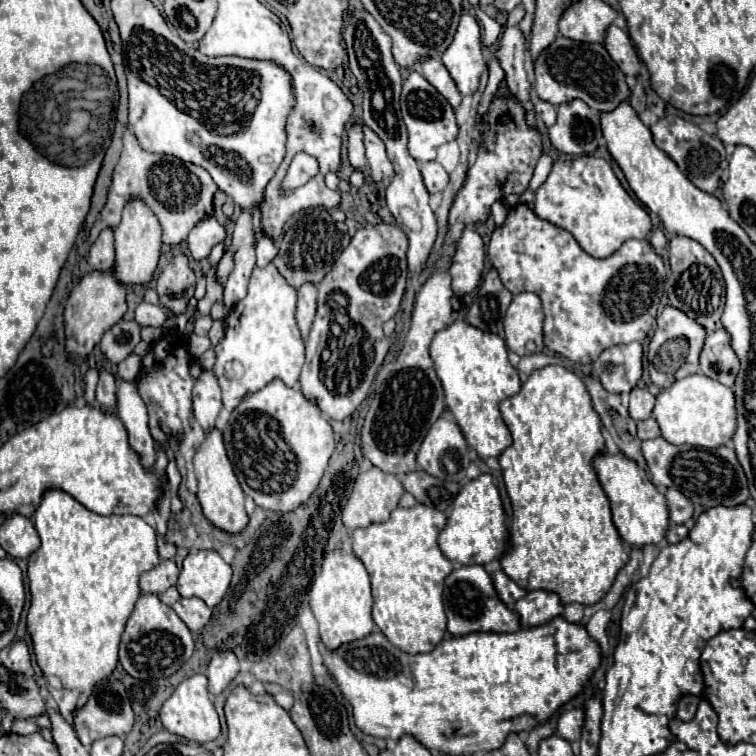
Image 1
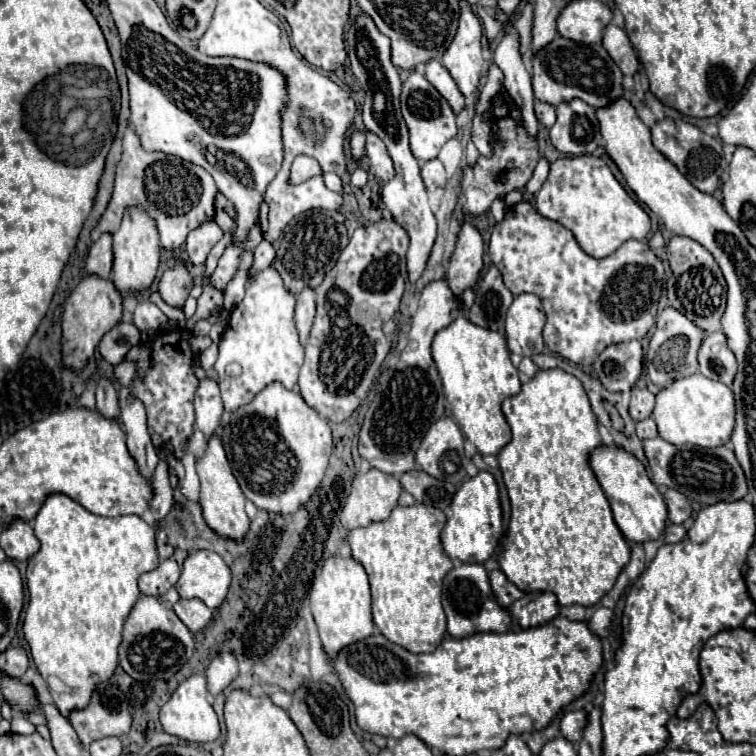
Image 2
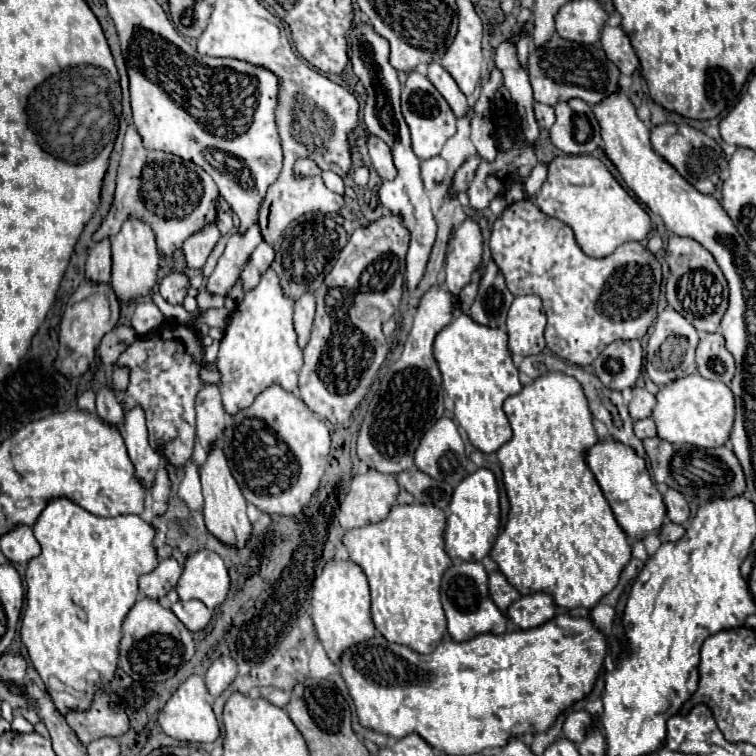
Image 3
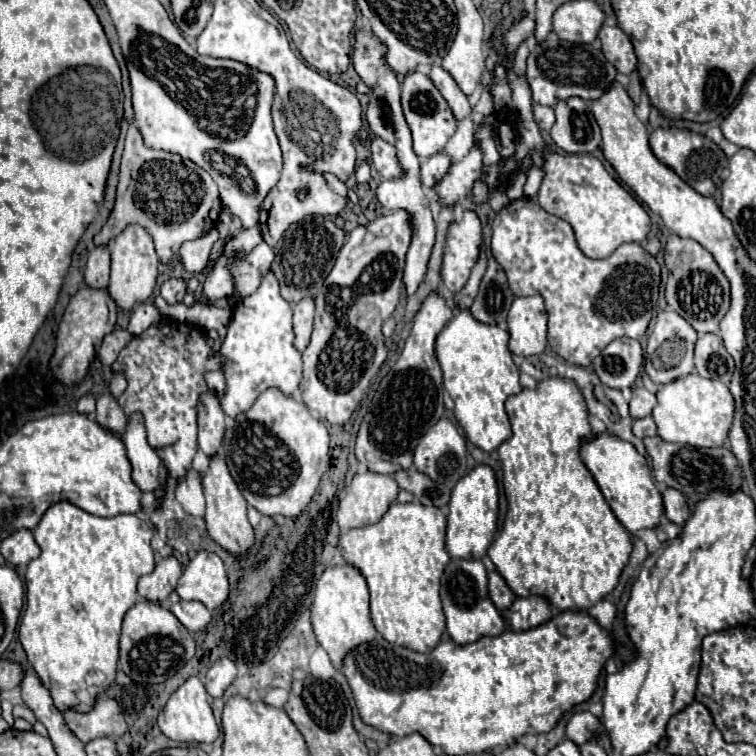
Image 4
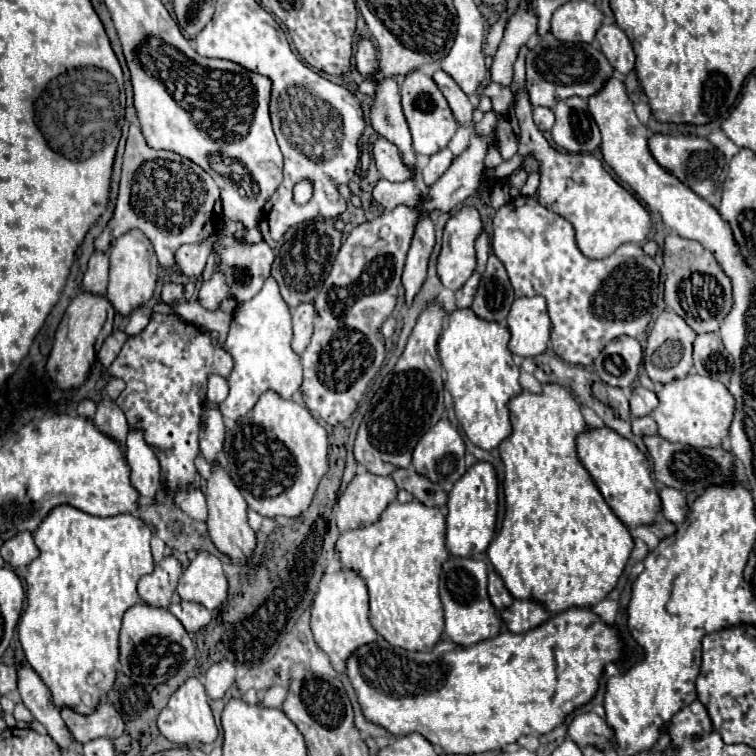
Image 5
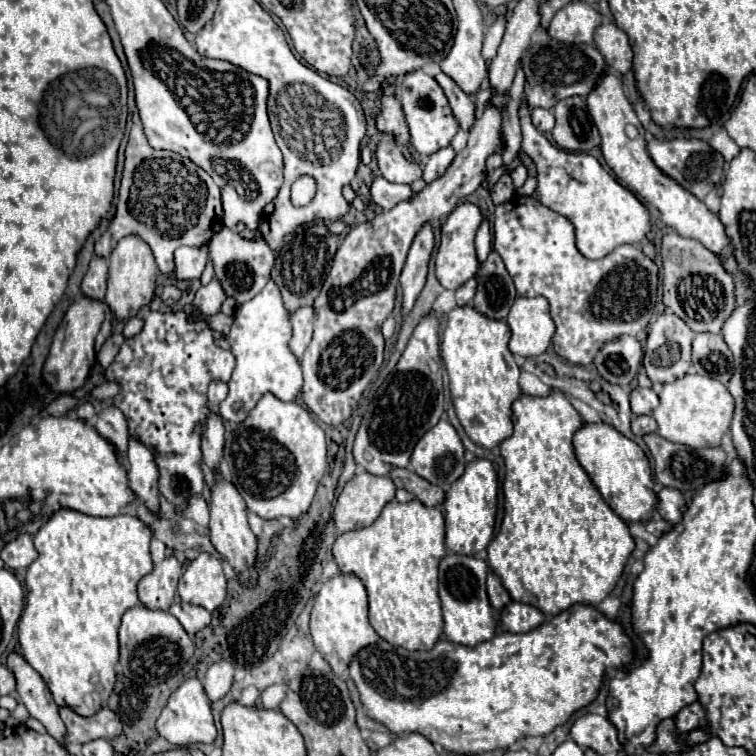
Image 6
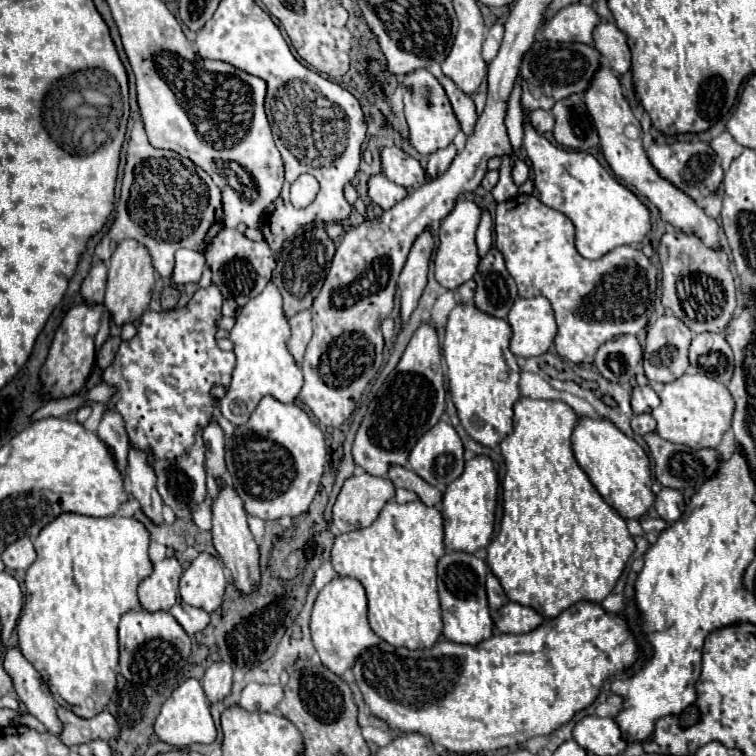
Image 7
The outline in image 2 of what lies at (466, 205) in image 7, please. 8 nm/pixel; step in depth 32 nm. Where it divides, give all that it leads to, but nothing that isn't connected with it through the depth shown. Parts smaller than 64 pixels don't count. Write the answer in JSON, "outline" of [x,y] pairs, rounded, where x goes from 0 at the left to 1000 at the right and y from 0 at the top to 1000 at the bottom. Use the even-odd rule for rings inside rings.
{"outline":[[[614,296],[606,304],[603,328],[593,344],[590,365],[595,373],[595,384],[601,392],[608,392],[614,384],[627,381],[632,376],[638,360],[638,339],[640,339],[640,320],[635,307],[624,296]]]}

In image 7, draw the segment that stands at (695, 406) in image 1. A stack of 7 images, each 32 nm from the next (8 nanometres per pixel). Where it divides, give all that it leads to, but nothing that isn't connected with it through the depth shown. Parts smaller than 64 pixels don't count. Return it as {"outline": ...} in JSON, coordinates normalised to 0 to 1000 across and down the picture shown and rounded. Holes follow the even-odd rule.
{"outline":[[[905,495],[886,508],[876,508],[870,516],[873,537],[862,542],[862,550],[870,558],[868,571],[892,587],[905,587],[913,593],[947,593],[955,582],[955,574],[966,566],[971,526],[963,513],[929,495]]]}

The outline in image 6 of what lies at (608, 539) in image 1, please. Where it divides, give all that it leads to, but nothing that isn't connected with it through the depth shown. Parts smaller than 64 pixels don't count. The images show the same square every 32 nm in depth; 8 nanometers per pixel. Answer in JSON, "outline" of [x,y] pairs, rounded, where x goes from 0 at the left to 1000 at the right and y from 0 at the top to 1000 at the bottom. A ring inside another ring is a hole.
{"outline":[[[728,513],[728,524],[709,526],[690,521],[677,532],[680,574],[661,587],[669,614],[667,632],[667,688],[659,709],[646,722],[646,743],[664,765],[677,794],[706,799],[725,815],[735,815],[757,799],[788,802],[815,775],[828,741],[839,728],[831,696],[799,664],[775,622],[759,601],[757,577],[772,563],[770,550],[738,513]]]}

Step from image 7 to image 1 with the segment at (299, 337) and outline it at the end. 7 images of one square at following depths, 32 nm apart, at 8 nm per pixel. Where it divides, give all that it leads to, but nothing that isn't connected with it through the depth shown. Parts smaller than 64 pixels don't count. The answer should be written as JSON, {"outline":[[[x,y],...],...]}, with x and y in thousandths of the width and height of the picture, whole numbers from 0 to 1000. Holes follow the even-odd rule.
{"outline":[[[405,373],[394,381],[394,407],[392,407],[392,426],[399,439],[399,447],[407,444],[415,415],[418,415],[418,378],[413,373]]]}

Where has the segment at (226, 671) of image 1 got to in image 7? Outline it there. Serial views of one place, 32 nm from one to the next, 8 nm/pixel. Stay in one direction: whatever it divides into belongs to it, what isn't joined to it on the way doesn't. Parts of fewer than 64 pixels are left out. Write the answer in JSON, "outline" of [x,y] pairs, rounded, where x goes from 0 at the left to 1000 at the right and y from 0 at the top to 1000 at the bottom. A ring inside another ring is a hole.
{"outline":[[[283,876],[267,897],[267,910],[278,929],[296,926],[304,918],[304,907],[307,907],[307,881],[299,876]]]}

